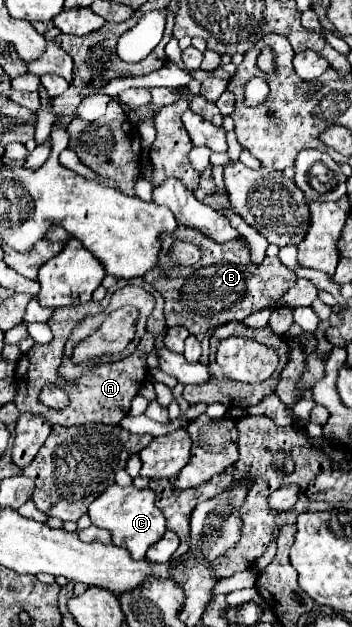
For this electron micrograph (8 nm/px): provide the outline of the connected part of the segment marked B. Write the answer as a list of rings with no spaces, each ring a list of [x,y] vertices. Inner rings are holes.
[[[178,226],[172,232],[174,240],[186,240],[194,238],[192,242],[202,250],[200,260],[194,266],[178,266],[170,264],[170,260],[164,256],[160,262],[160,268],[150,270],[146,274],[146,282],[152,284],[164,298],[164,316],[166,326],[184,326],[190,334],[202,336],[208,328],[222,326],[232,320],[244,320],[248,314],[268,308],[274,302],[274,294],[284,294],[288,288],[296,284],[296,274],[288,270],[280,258],[264,258],[260,266],[250,262],[248,246],[242,242],[212,242],[202,232],[186,226]],[[166,268],[170,268],[170,276],[164,276]]]

